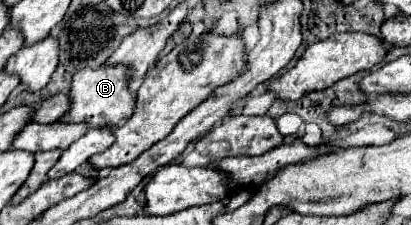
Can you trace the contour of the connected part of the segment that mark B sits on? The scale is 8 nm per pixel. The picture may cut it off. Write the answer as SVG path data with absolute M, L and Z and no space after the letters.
M104 64L100 68L82 68L74 74L70 86L70 110L62 120L90 122L90 126L118 126L122 118L130 118L136 108L136 96L130 92L130 66L128 64Z

